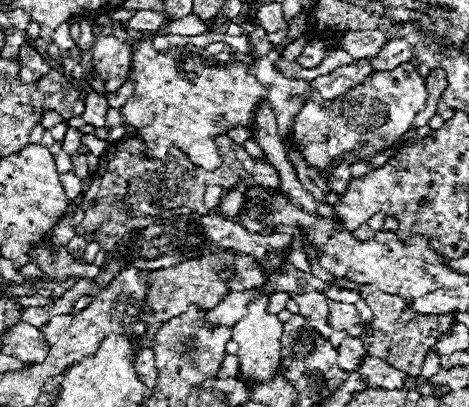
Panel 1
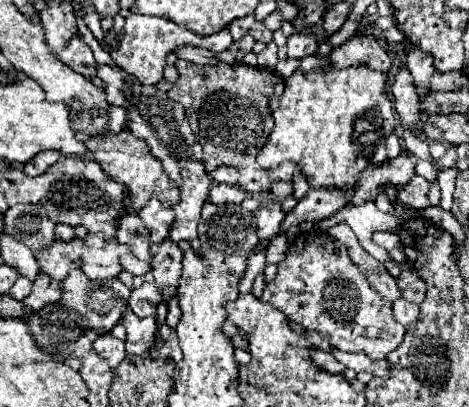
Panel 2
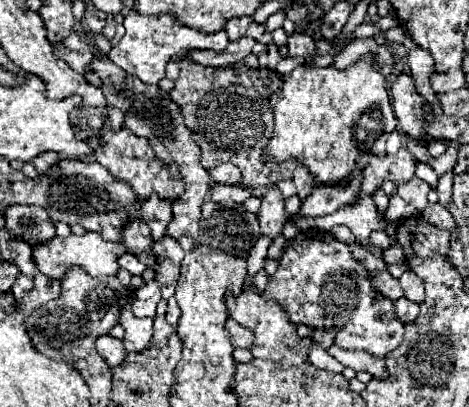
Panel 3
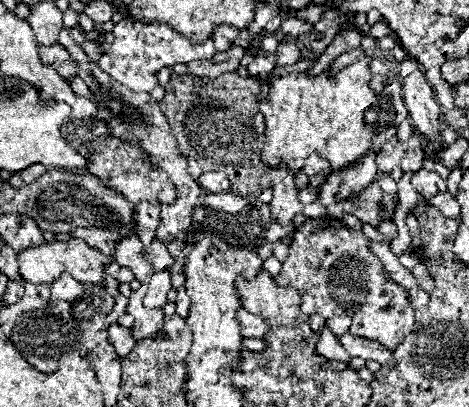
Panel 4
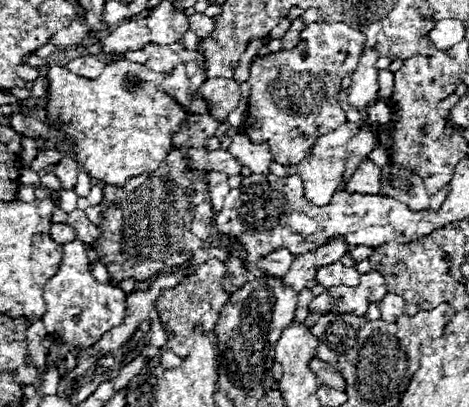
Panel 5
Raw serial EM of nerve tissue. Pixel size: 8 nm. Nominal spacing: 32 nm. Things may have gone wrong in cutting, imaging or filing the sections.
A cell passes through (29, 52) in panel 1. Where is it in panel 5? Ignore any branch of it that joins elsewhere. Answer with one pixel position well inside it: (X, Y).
(12, 138)

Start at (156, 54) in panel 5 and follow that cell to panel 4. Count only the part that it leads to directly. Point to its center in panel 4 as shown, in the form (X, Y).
(408, 156)

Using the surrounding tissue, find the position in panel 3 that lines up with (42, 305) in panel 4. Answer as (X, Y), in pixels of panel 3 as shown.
(52, 295)

